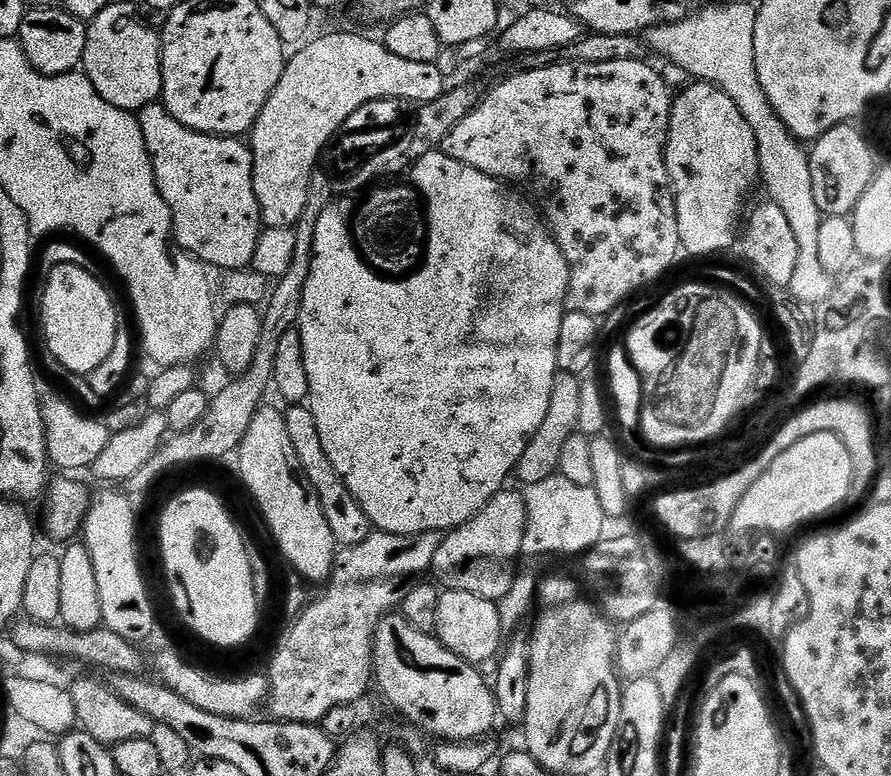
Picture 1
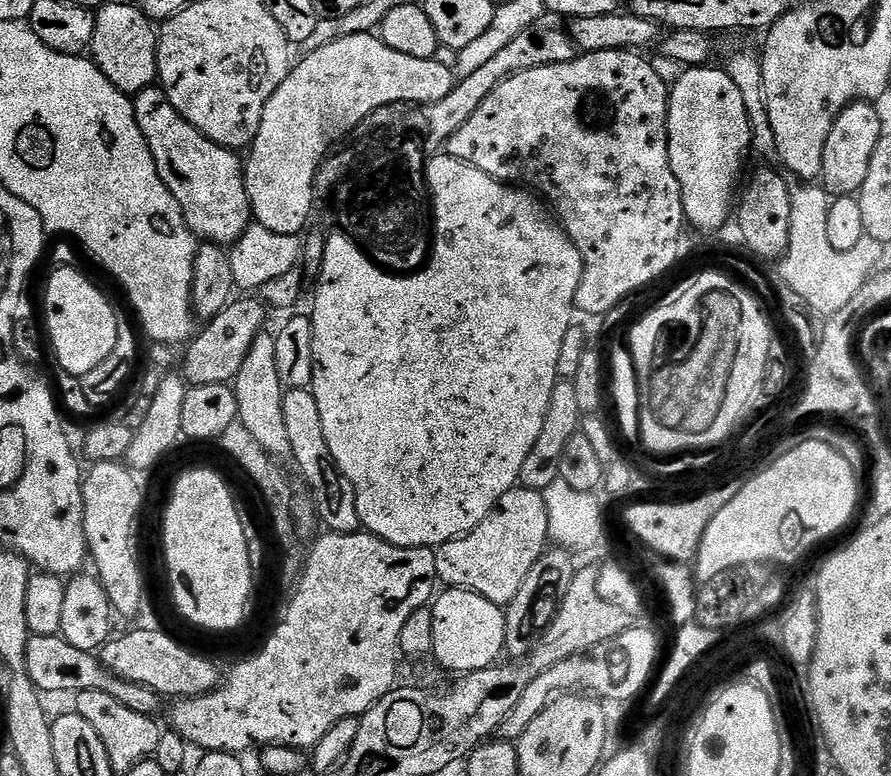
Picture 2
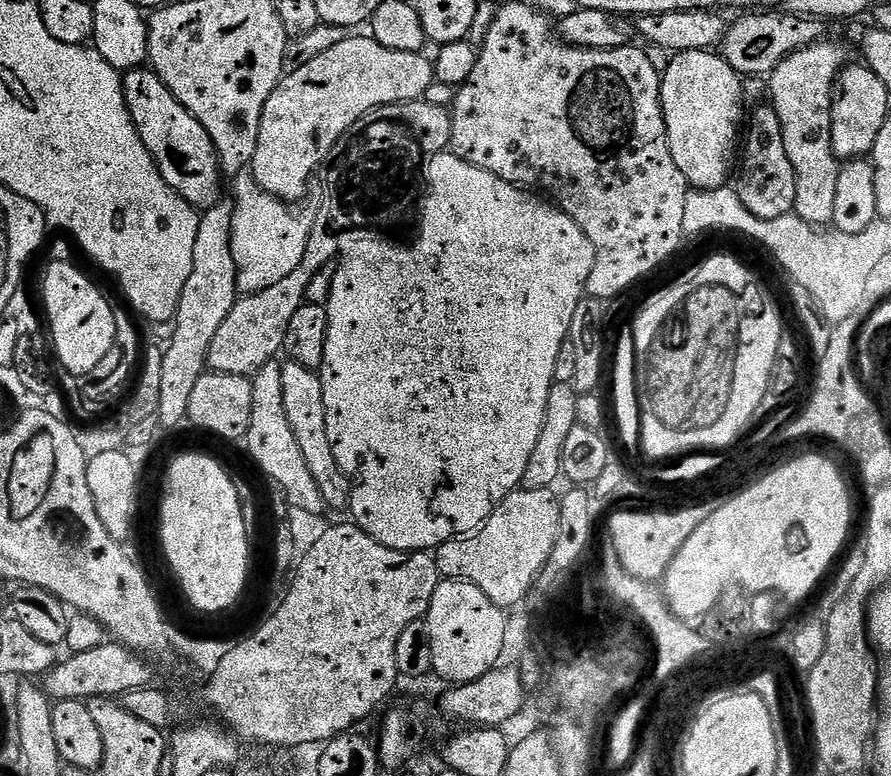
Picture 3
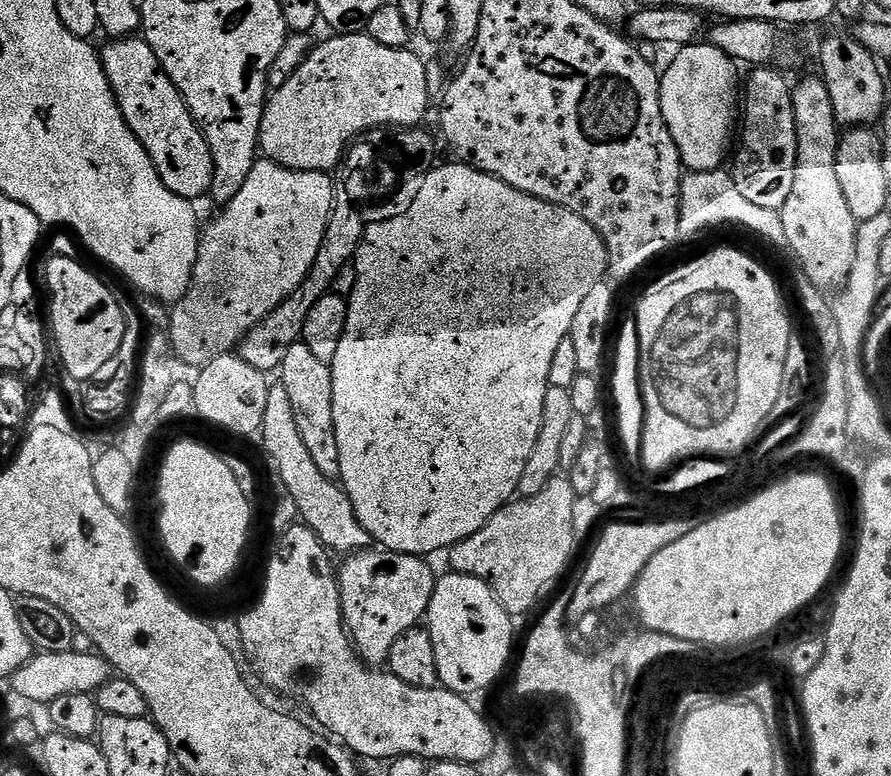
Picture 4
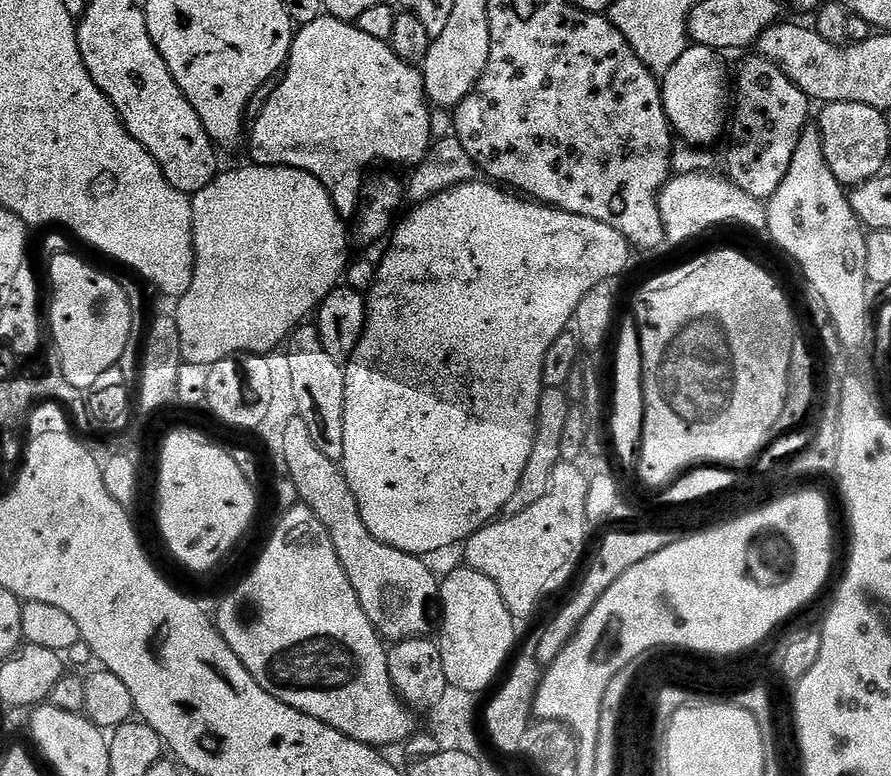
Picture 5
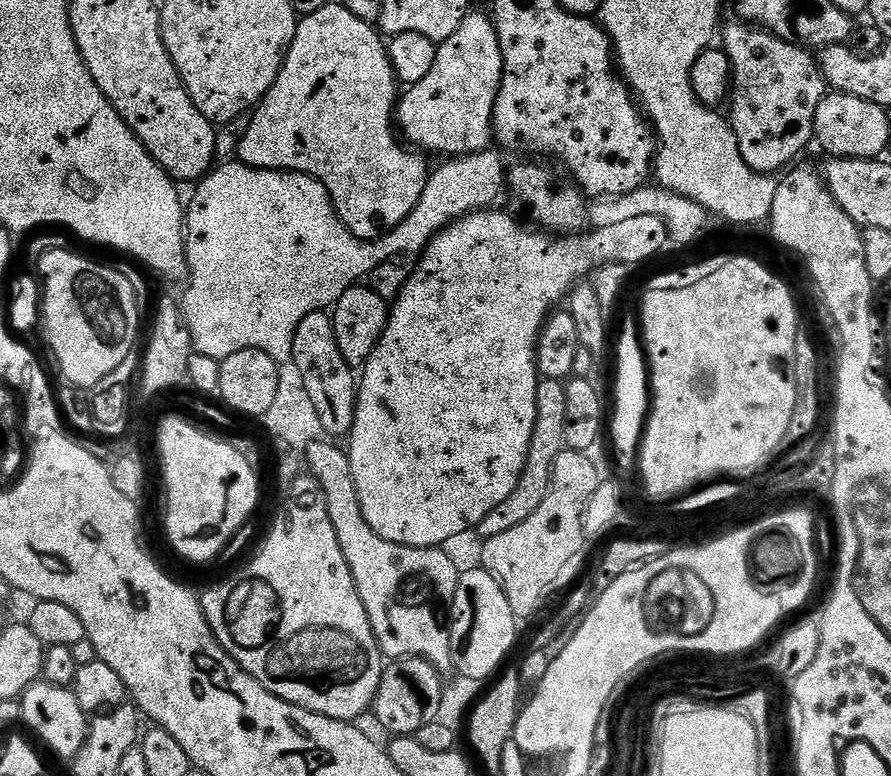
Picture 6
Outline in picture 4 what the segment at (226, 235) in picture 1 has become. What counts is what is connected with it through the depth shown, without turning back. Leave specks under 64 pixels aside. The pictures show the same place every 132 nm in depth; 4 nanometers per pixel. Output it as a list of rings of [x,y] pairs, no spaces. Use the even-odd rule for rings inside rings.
[[[112,38],[107,43],[105,48],[99,49],[100,60],[106,70],[106,78],[114,90],[116,101],[122,110],[122,118],[128,123],[130,130],[134,130],[138,142],[142,142],[146,154],[150,154],[150,162],[154,162],[162,182],[166,182],[166,186],[174,194],[187,200],[196,202],[199,201],[199,196],[207,197],[212,190],[212,179],[216,167],[212,161],[210,146],[197,128],[196,119],[190,114],[178,86],[170,82],[154,50],[150,50],[150,46],[143,38]]]

